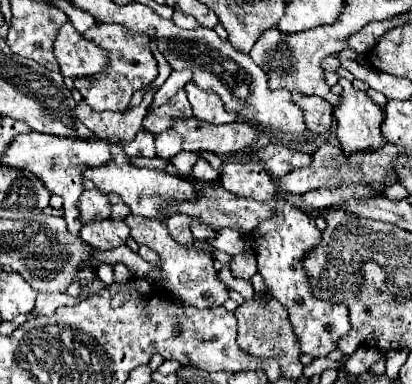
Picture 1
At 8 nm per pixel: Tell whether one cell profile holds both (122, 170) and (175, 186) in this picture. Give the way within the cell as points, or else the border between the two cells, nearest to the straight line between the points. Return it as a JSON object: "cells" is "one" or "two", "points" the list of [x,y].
{"cells":"one","points":[[146,183]]}

